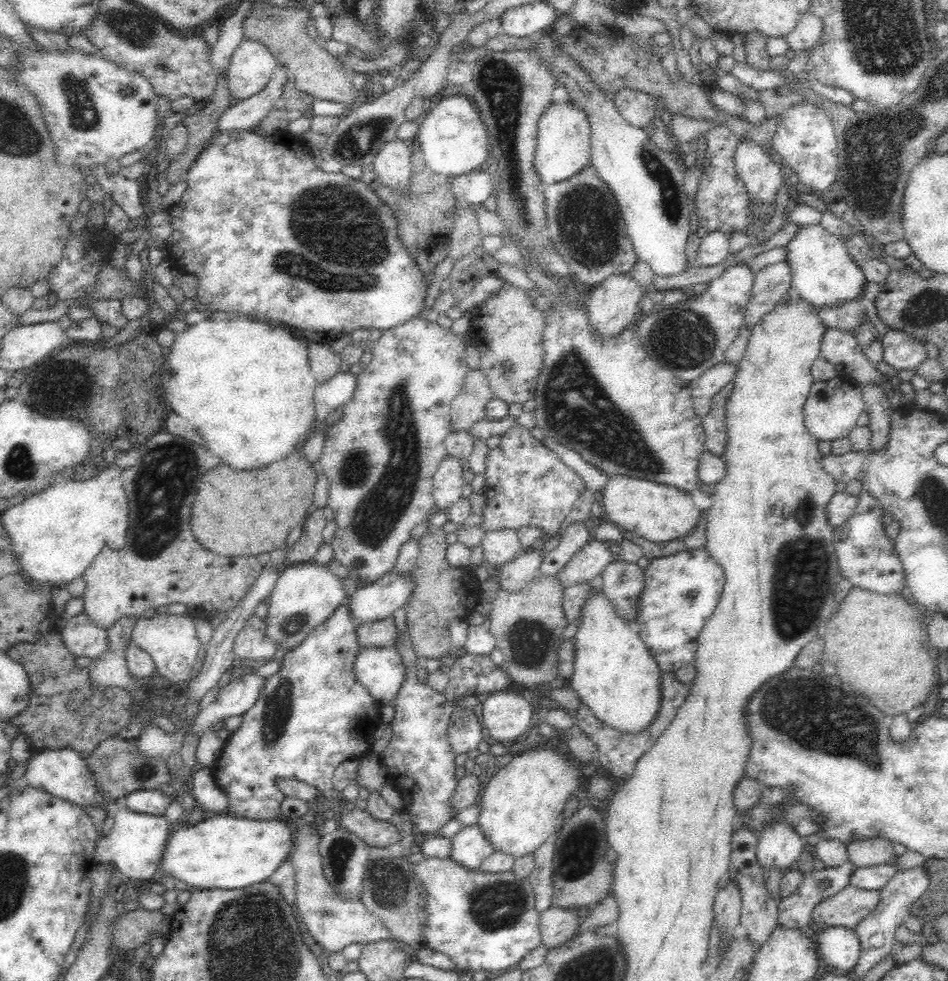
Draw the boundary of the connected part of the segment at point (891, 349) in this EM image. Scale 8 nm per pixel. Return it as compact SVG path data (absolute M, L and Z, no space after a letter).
M888 329L882 337L882 360L895 369L916 370L926 360L926 344L906 336L904 331Z

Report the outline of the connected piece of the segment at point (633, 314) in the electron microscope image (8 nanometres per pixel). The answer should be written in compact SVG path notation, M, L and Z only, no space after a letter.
M616 272L606 276L596 287L587 291L586 304L589 323L595 334L599 336L616 336L618 332L634 327L634 322L640 315L641 301L647 289L640 285L629 272Z

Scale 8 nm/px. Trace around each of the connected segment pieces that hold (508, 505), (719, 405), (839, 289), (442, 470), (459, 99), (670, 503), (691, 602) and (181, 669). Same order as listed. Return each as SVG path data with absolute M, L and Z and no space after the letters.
M516 423L500 436L500 444L489 449L484 477L486 483L482 495L486 505L478 527L486 531L531 526L542 531L541 540L549 540L558 533L572 505L588 489L586 481L565 466L556 452L532 436L528 428Z
M733 383L722 387L712 400L710 411L702 423L706 430L706 449L711 454L722 457L725 454L727 444L727 420L726 404L733 391Z
M820 223L800 224L794 238L788 240L786 259L790 267L792 292L813 306L836 306L844 300L858 298L866 277L852 257L846 253L843 240L826 231Z
M448 455L440 464L433 481L433 497L436 511L442 511L462 498L463 482L462 462Z
M462 94L443 96L442 99L426 111L419 124L415 138L422 151L424 164L430 171L449 177L456 177L483 169L490 157L489 138L474 101Z
M618 475L608 478L604 489L598 494L598 500L606 522L656 543L681 539L698 522L701 512L690 493L672 486Z
M700 548L680 551L670 557L650 559L643 571L644 584L642 584L642 592L638 596L638 610L634 616L636 617L634 627L661 670L677 671L684 665L694 662L698 635L706 620L713 615L714 609L721 599L726 582L724 569L710 557L706 548Z
M167 612L160 615L150 613L138 618L134 625L131 641L150 655L158 674L166 676L172 684L189 683L194 678L194 662L198 658L198 648L202 643L196 635L193 619L190 612Z

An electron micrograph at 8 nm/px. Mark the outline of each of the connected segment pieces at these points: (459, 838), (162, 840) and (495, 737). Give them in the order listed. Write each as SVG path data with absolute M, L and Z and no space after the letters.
M478 825L462 827L450 840L448 857L454 863L475 871L482 861L494 852L490 841L482 835Z
M121 805L114 816L114 826L110 833L98 840L95 848L95 863L112 862L114 868L120 870L132 882L143 880L146 883L156 883L158 864L162 850L168 840L168 825L164 815L153 815L128 809Z
M507 691L486 696L477 707L484 735L490 742L510 744L520 734L527 733L532 724L532 705L528 698Z

